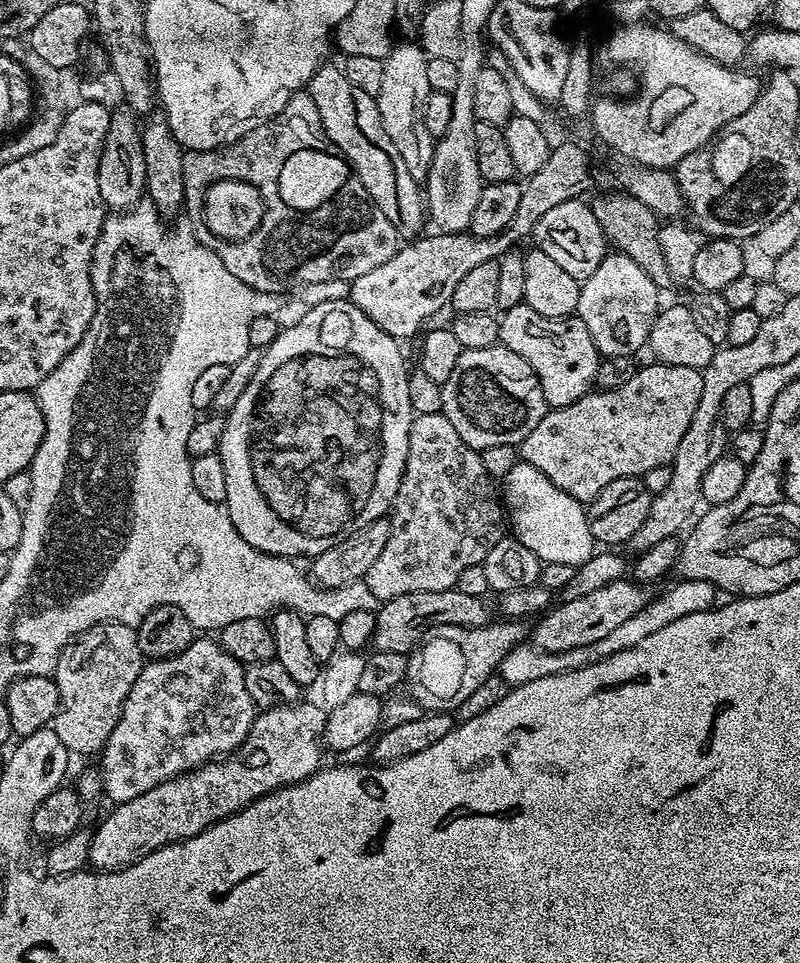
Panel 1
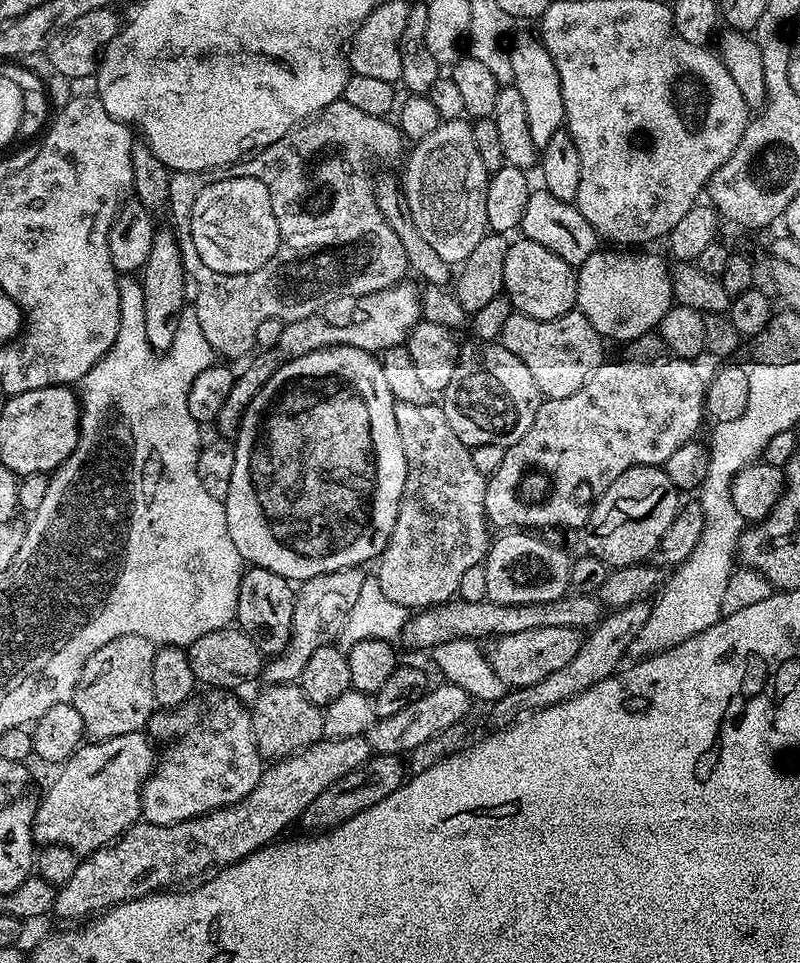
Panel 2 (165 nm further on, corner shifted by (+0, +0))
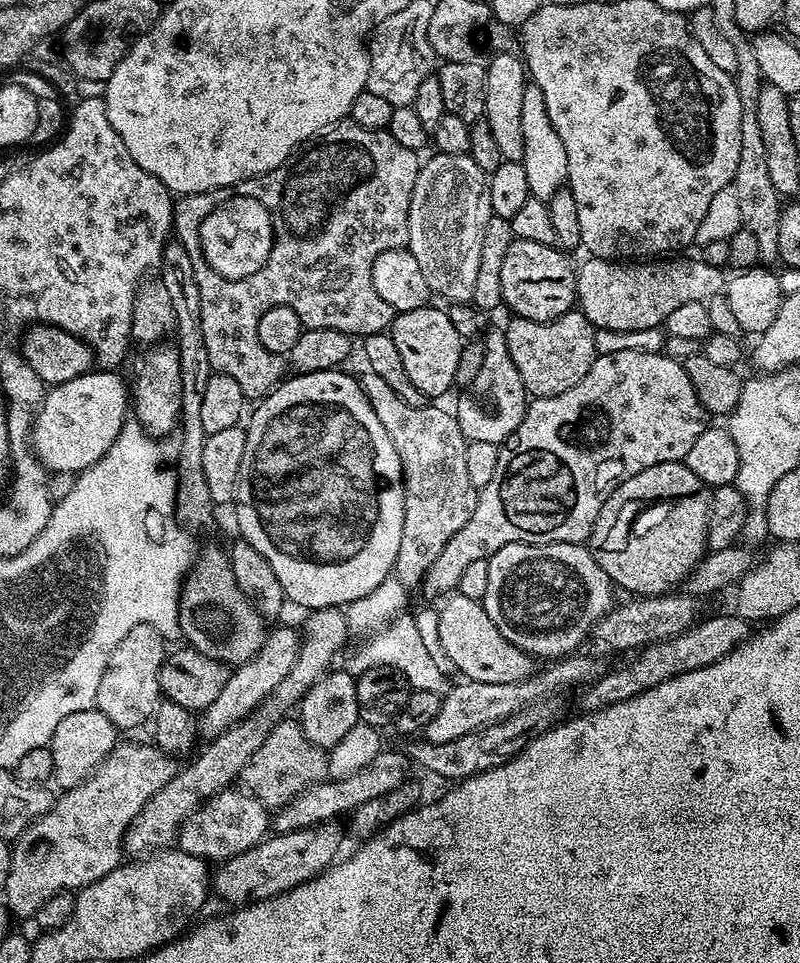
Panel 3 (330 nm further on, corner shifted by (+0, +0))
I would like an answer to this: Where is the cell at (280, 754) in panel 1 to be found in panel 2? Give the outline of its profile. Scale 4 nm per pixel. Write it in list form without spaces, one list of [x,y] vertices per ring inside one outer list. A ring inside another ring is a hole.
[[[364,736],[345,740],[325,738],[292,756],[269,763],[258,786],[236,804],[215,808],[205,816],[170,826],[133,824],[113,844],[87,853],[77,863],[70,882],[57,891],[55,915],[72,920],[68,922],[84,922],[116,904],[173,886],[184,886],[195,876],[203,877],[213,870],[237,864],[252,852],[283,837],[287,833],[284,831],[299,821],[306,806],[310,806],[326,786],[338,782],[338,778],[350,770],[362,767],[372,755],[373,750]]]

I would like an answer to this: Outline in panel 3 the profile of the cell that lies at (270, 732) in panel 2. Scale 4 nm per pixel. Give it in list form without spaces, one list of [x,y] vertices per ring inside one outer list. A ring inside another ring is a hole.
[[[285,718],[272,727],[270,734],[266,734],[266,742],[262,742],[262,746],[258,746],[258,750],[254,750],[250,762],[245,766],[242,773],[243,787],[257,800],[262,801],[264,807],[269,810],[283,808],[295,796],[301,796],[310,785],[319,784],[327,779],[329,779],[328,752],[323,748],[314,746],[314,742],[310,742],[310,738],[306,738],[306,734],[300,728],[299,723],[292,718]]]

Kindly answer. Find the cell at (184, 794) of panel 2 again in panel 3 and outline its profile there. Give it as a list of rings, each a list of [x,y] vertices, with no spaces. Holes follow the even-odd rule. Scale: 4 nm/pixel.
[[[225,790],[211,796],[184,819],[178,833],[178,847],[186,854],[194,854],[205,862],[223,862],[250,850],[270,832],[270,812],[262,801],[247,791]]]

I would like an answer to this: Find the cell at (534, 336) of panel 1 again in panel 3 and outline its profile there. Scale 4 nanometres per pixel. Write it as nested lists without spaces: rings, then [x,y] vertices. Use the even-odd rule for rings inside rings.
[[[579,310],[567,312],[545,324],[516,316],[506,327],[504,337],[510,358],[514,366],[518,366],[518,374],[522,374],[524,388],[533,397],[553,396],[562,394],[562,390],[570,390],[570,386],[577,384],[588,373],[598,355],[594,346],[596,329]]]

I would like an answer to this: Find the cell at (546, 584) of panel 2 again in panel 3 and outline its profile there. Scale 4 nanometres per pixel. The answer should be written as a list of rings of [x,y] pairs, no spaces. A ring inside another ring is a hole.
[[[511,544],[502,546],[487,561],[490,579],[482,601],[486,614],[490,614],[490,622],[510,643],[533,658],[563,658],[575,653],[579,649],[576,647],[614,606],[614,585],[584,544]]]

